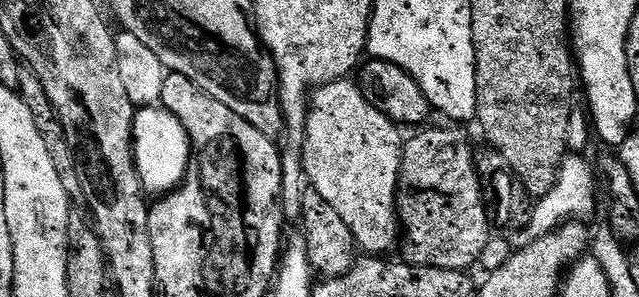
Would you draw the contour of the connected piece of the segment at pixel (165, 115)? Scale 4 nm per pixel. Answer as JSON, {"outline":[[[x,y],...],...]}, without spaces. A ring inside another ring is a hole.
{"outline":[[[155,105],[135,110],[134,164],[143,192],[150,197],[161,197],[177,189],[186,176],[190,167],[190,135],[177,117],[165,107]]]}

